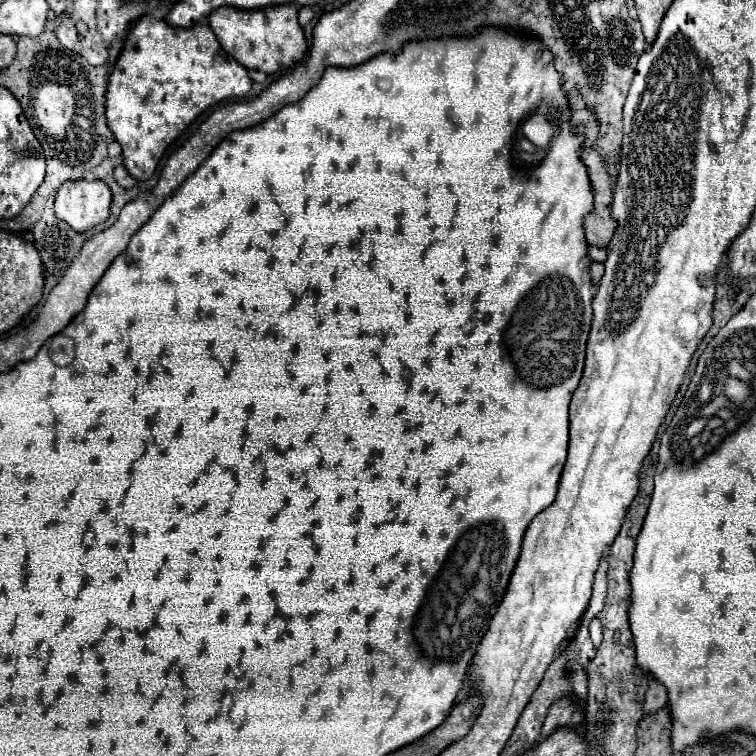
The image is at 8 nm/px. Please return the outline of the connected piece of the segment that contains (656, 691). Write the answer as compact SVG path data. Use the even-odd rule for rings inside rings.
M656 678L650 680L650 688L646 692L646 702L644 702L644 712L646 714L654 714L658 712L658 708L664 708L668 700L668 692L664 690L664 684L658 684Z

